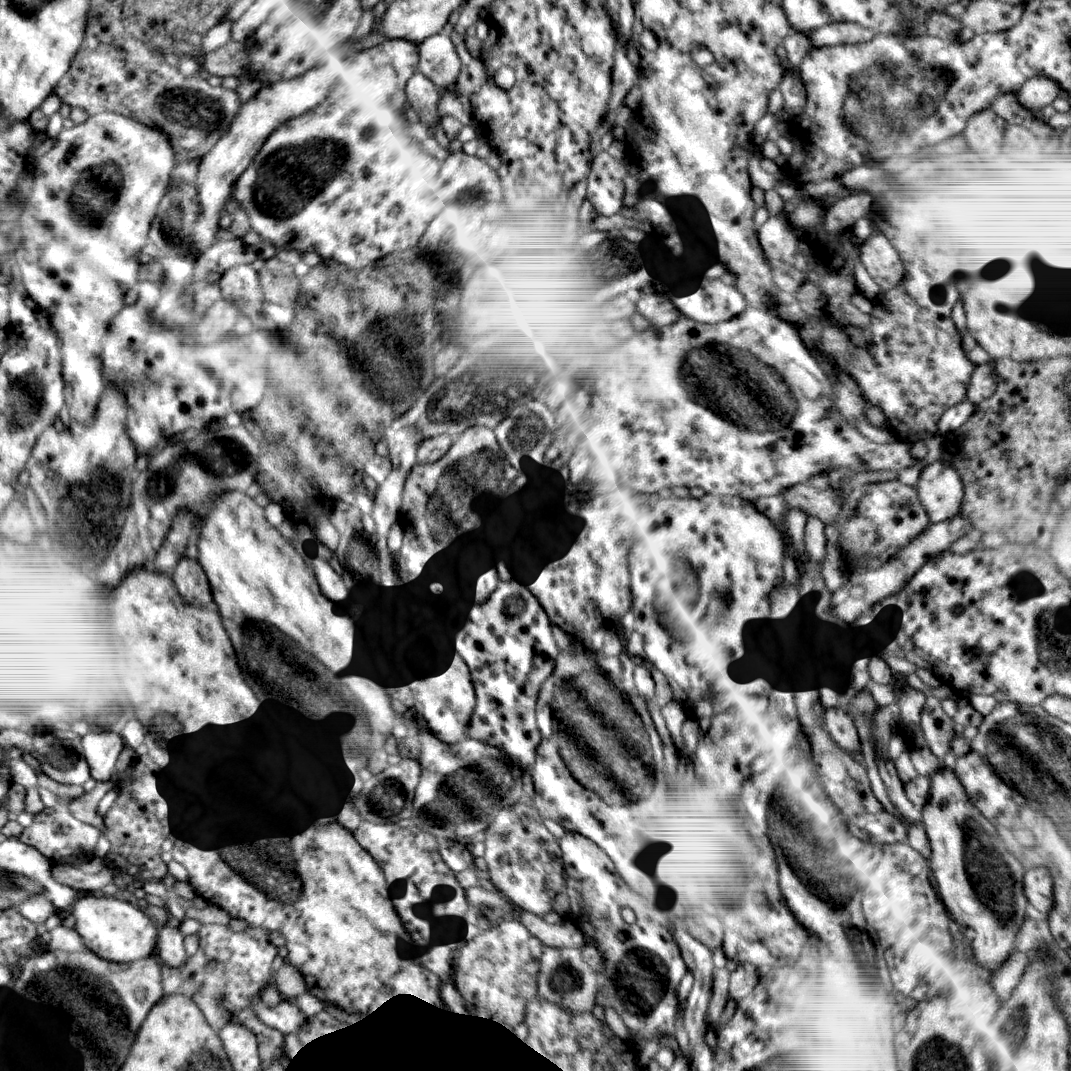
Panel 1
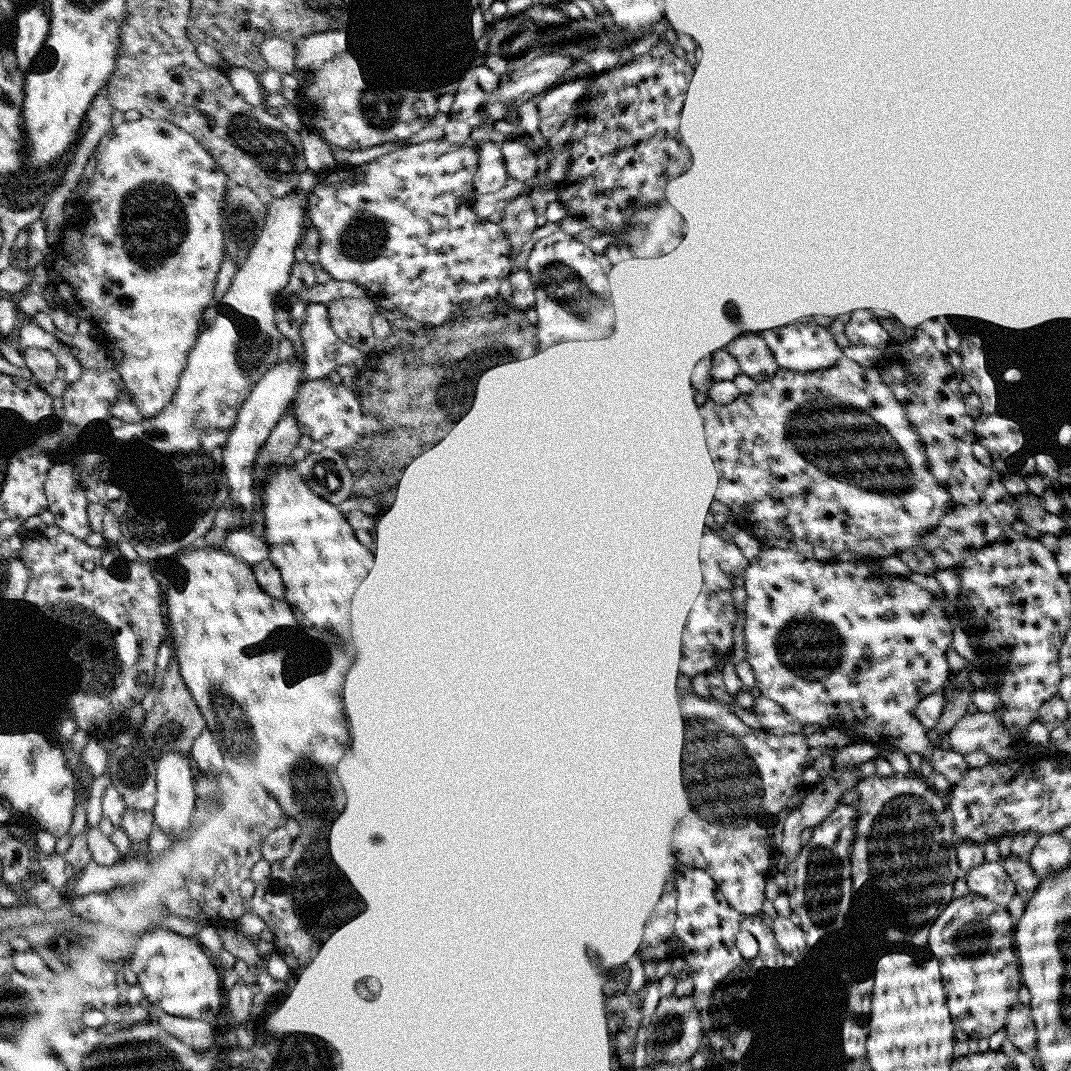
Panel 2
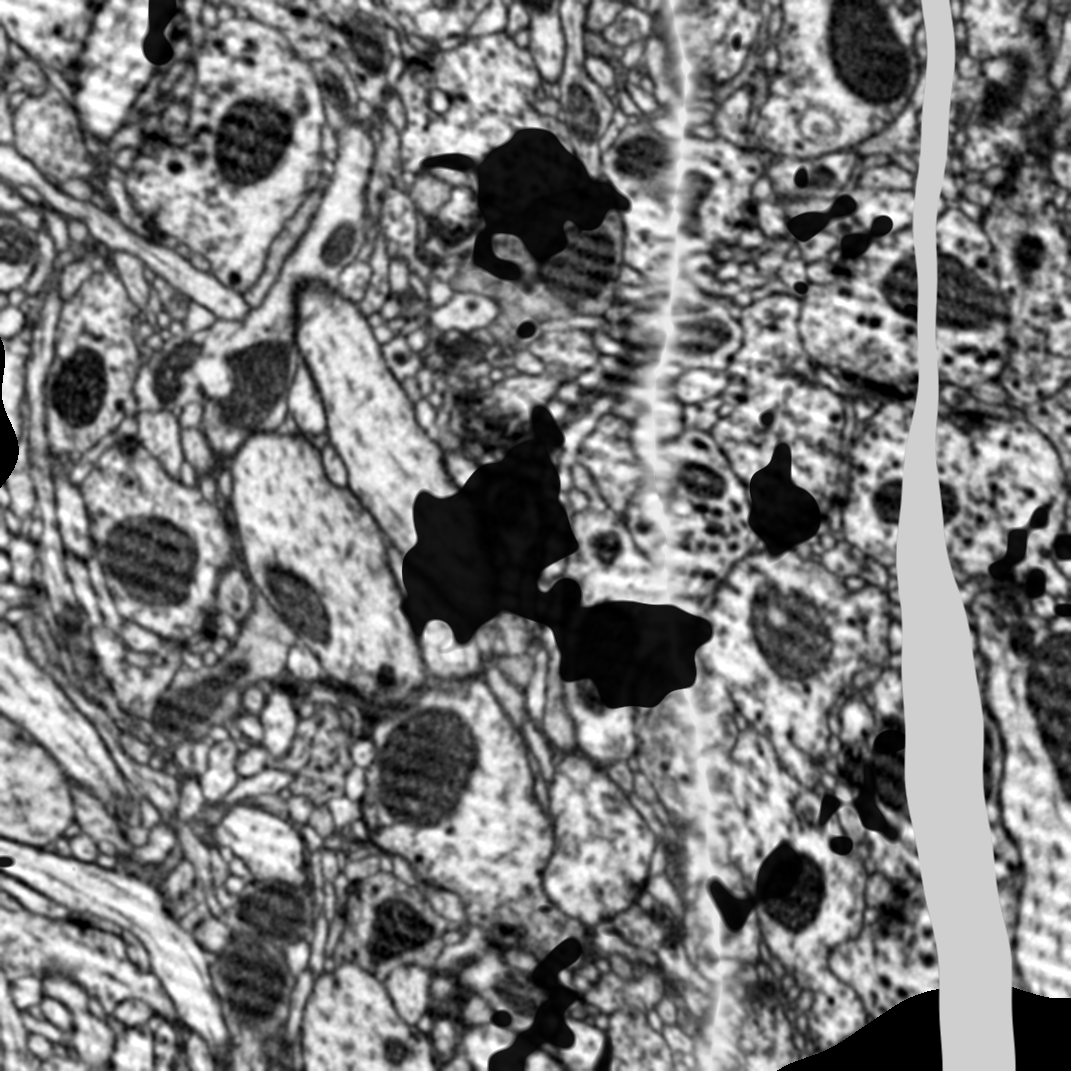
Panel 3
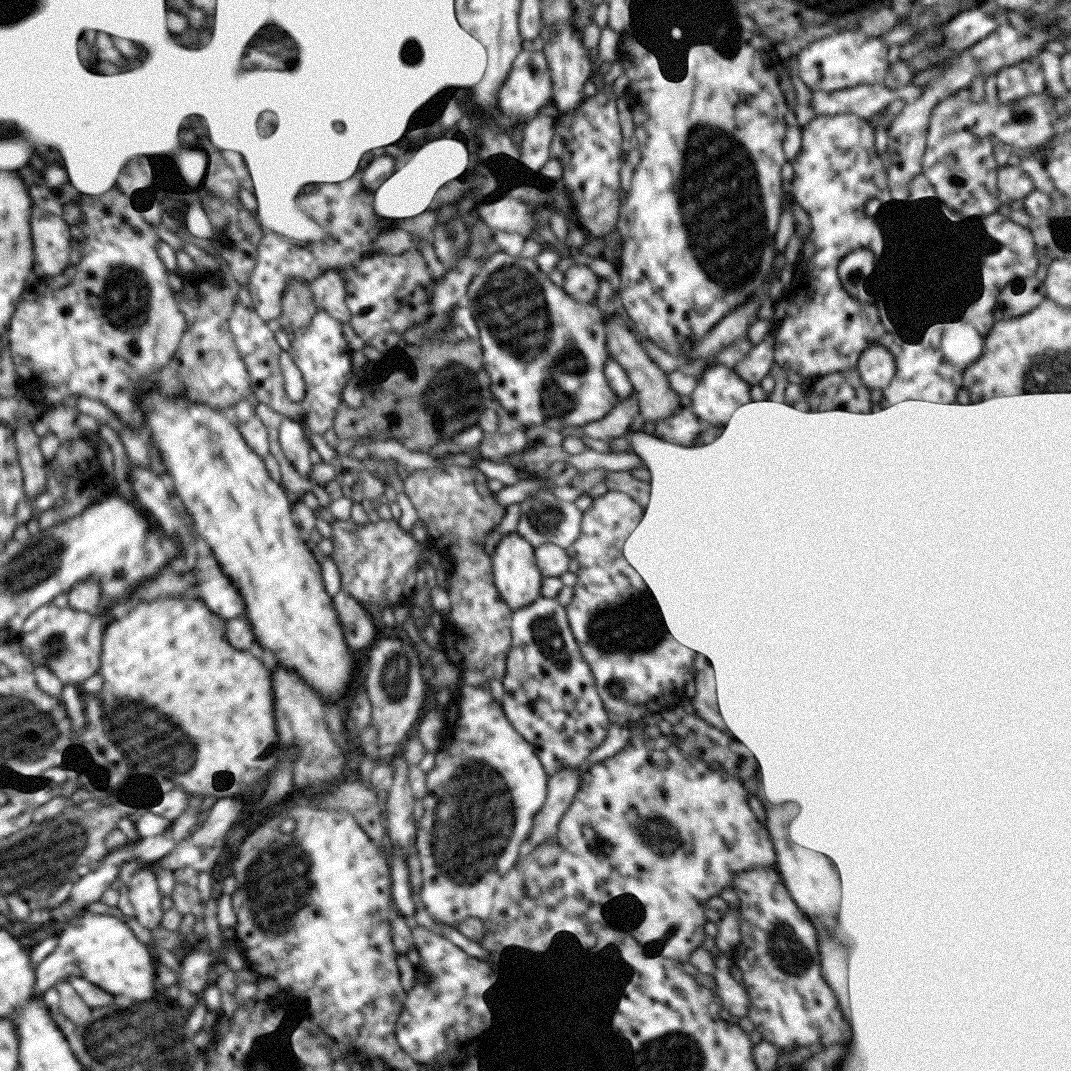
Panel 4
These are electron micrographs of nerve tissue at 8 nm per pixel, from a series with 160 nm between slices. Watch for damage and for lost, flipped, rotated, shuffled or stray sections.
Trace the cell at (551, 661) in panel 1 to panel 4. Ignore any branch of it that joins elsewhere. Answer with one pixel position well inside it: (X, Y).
(549, 688)

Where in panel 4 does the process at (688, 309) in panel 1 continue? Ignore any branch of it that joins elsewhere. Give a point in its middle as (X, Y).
(720, 399)

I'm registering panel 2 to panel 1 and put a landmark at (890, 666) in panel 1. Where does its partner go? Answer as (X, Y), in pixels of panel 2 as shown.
(1048, 725)

